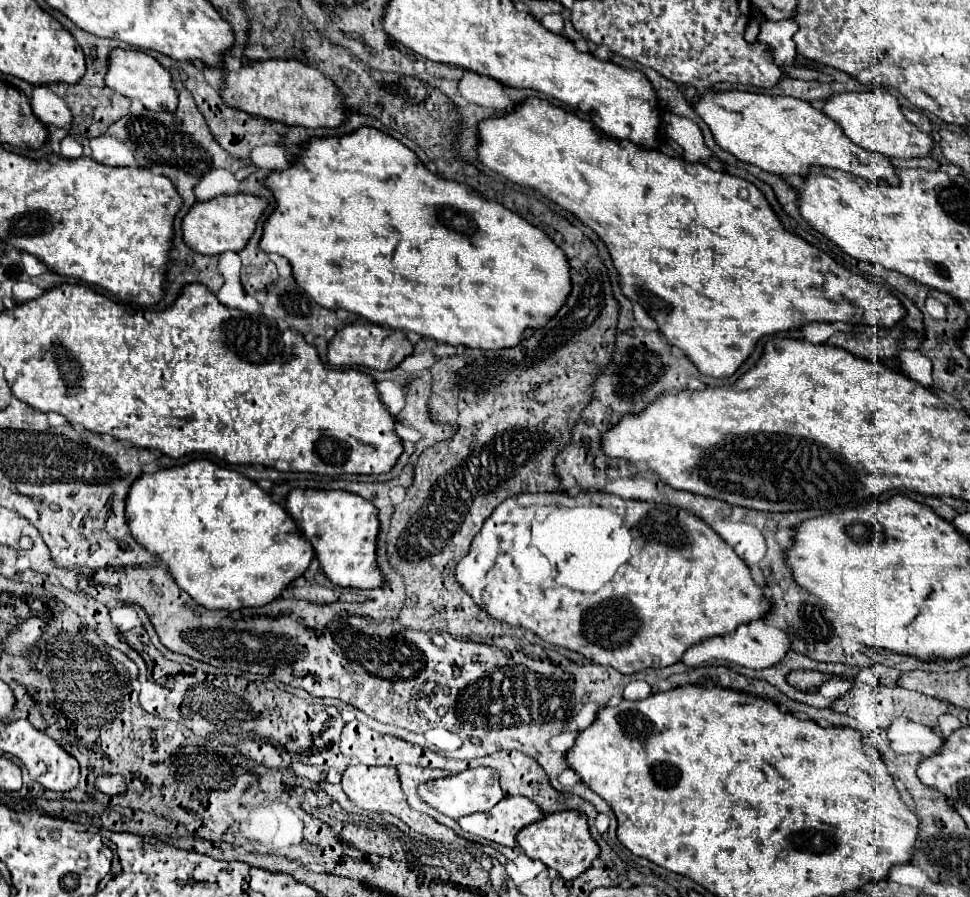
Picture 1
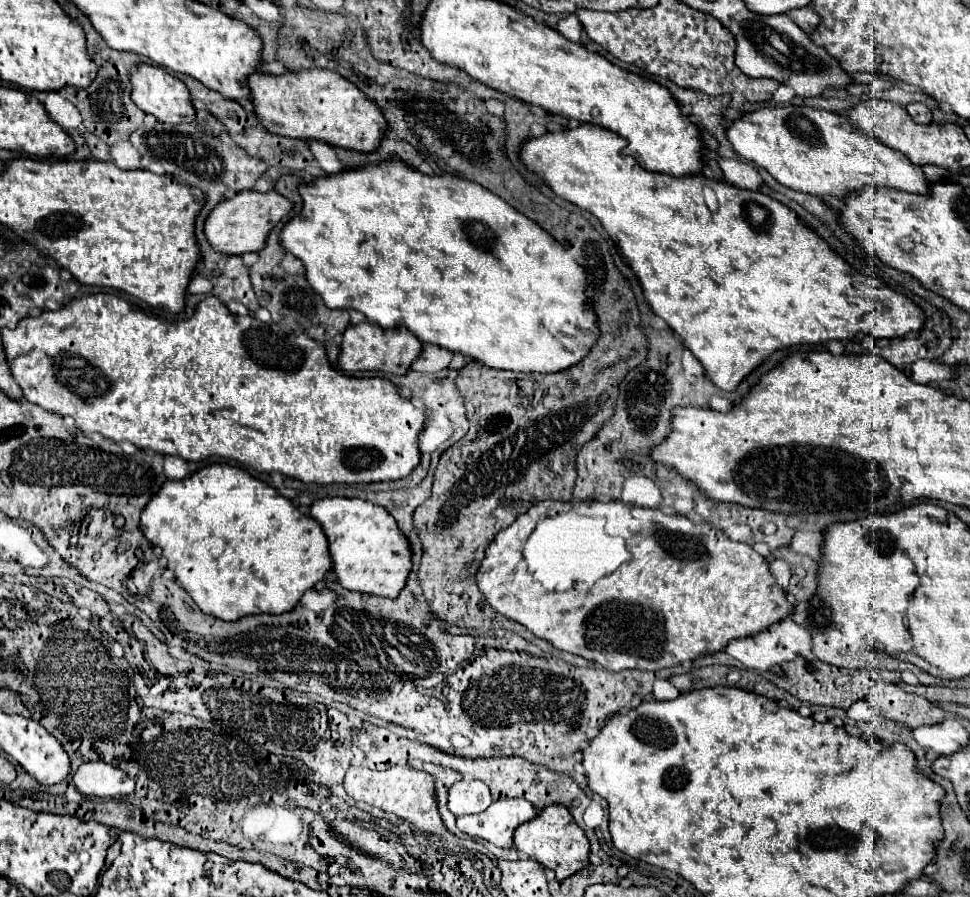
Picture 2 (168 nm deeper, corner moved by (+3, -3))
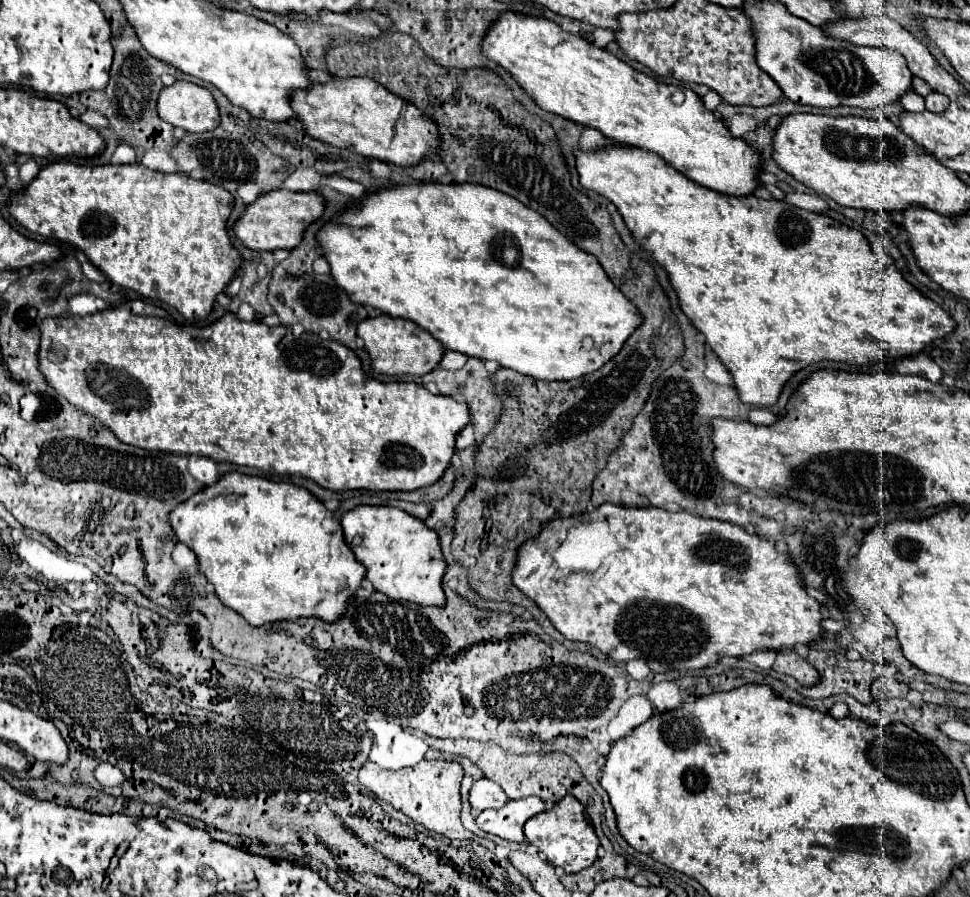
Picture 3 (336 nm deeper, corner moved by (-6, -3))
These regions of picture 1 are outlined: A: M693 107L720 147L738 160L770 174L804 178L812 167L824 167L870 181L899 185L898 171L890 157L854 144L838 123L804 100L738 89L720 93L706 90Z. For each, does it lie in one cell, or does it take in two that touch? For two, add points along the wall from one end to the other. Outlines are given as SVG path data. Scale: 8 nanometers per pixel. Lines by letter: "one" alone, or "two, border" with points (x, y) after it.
A: one

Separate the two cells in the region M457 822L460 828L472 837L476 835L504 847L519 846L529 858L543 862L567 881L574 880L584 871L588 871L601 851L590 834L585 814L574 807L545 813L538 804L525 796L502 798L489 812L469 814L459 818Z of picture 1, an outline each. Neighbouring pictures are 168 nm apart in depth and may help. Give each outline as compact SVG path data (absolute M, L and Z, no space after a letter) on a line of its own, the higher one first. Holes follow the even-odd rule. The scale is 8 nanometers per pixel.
M525 796L502 798L489 812L459 818L460 828L504 847L517 847L517 835L545 815L538 804Z
M574 807L553 813L545 813L542 819L526 826L517 835L517 845L523 853L532 860L546 864L556 871L563 880L574 880L577 876L588 871L592 862L601 851L591 836L585 814Z

